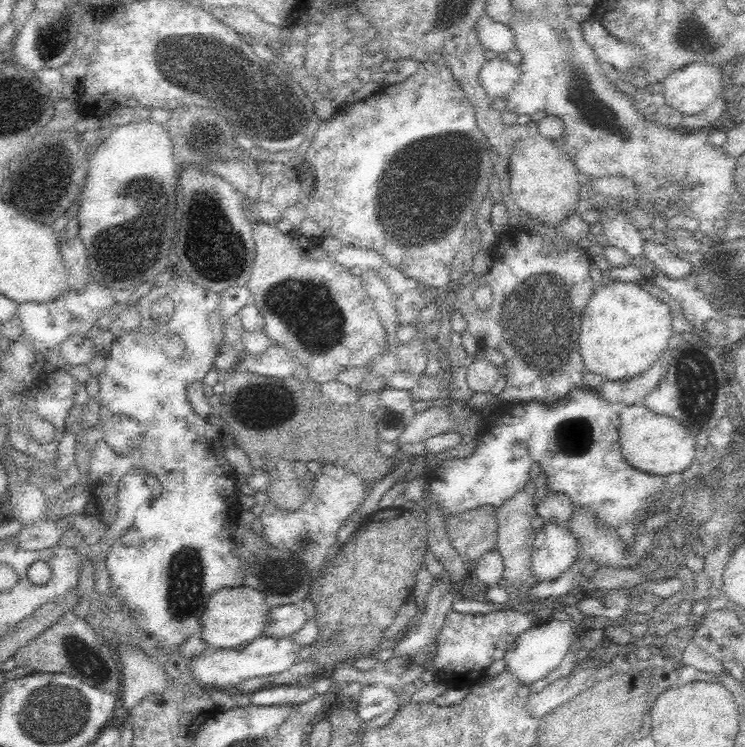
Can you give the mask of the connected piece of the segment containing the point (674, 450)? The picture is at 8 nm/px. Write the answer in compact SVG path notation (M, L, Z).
M626 406L619 415L619 443L623 459L636 470L654 476L668 476L674 472L683 473L694 461L695 441L688 430L667 416L654 414L642 406Z

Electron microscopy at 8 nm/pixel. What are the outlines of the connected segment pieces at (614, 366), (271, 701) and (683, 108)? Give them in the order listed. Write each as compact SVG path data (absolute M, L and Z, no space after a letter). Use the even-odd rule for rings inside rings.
M610 278L604 288L590 298L584 310L580 330L584 366L604 380L624 380L644 374L667 350L668 340L675 333L673 319L666 300L643 290L638 282Z
M312 685L278 686L278 688L264 688L256 690L254 694L246 694L250 704L256 706L295 705L306 702L316 696Z
M705 62L670 70L663 84L666 105L683 116L698 115L722 97L720 67Z

